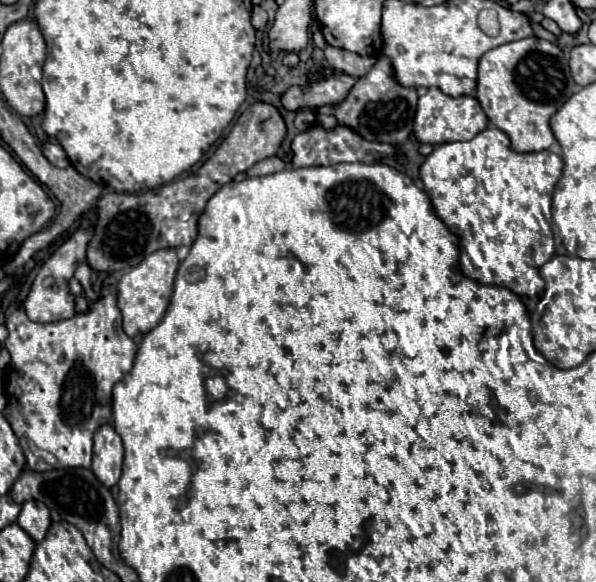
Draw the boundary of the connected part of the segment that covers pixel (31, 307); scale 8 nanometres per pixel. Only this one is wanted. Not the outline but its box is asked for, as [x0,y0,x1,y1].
[24,226,94,322]

